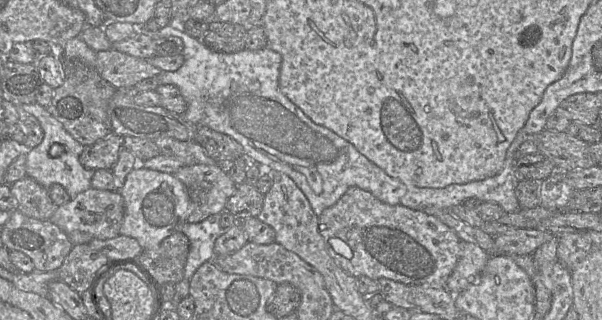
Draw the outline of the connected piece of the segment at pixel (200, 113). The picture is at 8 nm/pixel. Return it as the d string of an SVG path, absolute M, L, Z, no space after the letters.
M170 21L170 24L155 31L154 38L176 36L184 44L184 63L176 71L162 71L160 82L175 85L187 103L183 116L185 120L196 127L204 126L214 131L226 134L240 143L249 162L256 162L267 171L279 171L287 174L307 197L310 205L319 217L321 213L333 206L343 194L352 186L370 192L381 202L389 205L402 205L413 210L423 211L428 206L439 209L450 209L462 204L468 199L480 202L494 202L505 213L519 210L519 203L515 189L519 177L515 171L515 152L518 147L531 136L518 131L506 152L502 170L495 176L484 180L472 181L465 184L451 184L444 188L420 188L403 183L397 178L389 176L383 169L361 154L354 145L337 135L332 130L316 124L299 107L283 95L279 88L279 74L282 56L268 47L252 51L244 49L237 53L217 53L209 49L202 41L187 34L182 23Z

